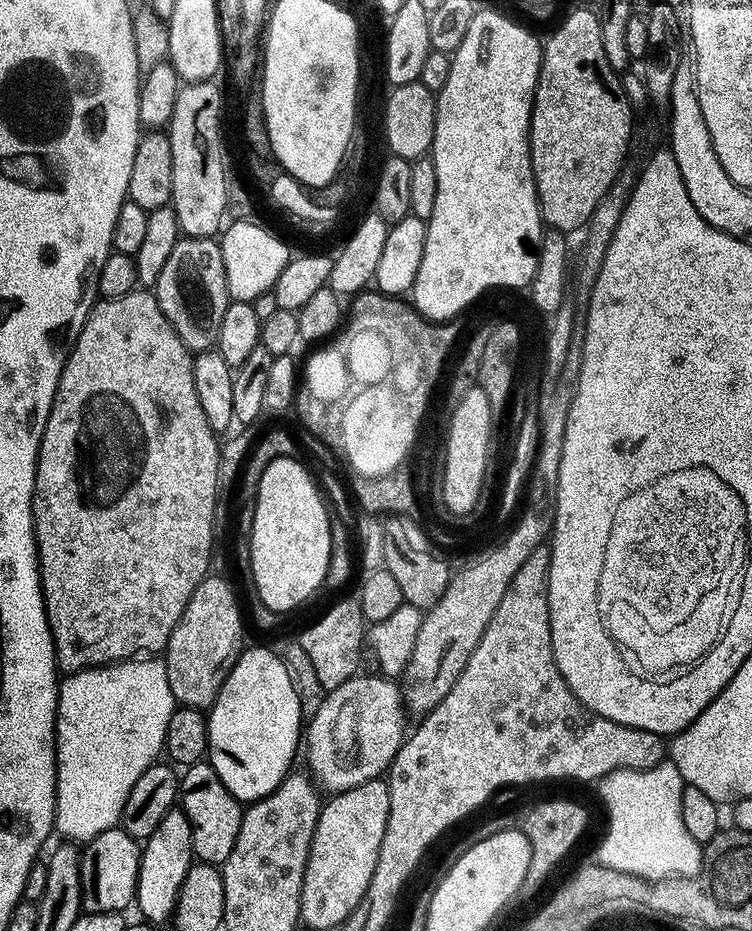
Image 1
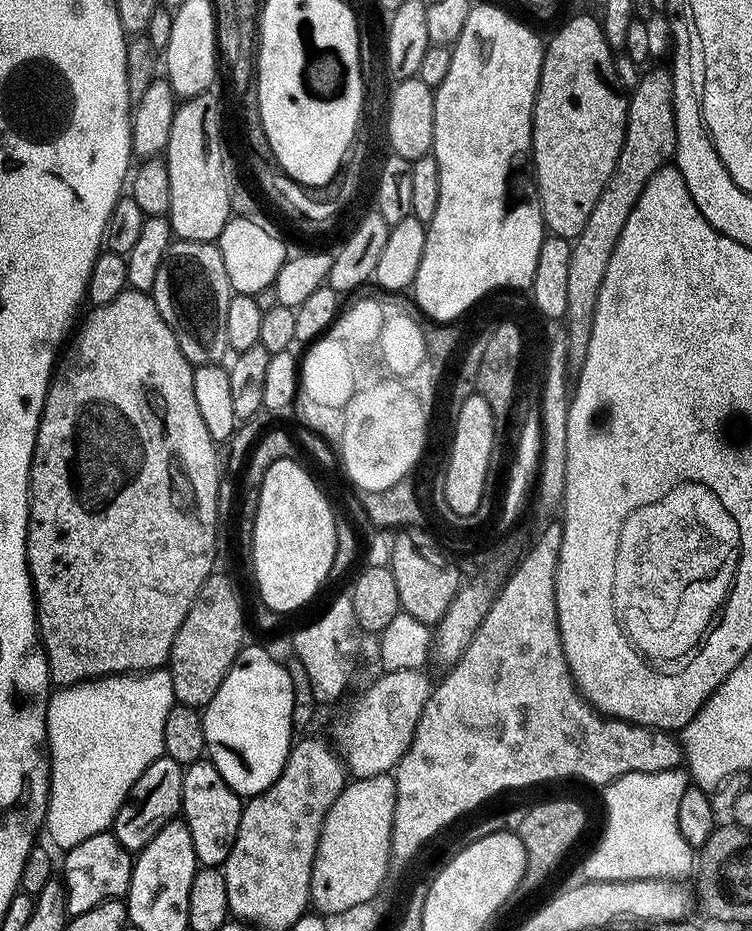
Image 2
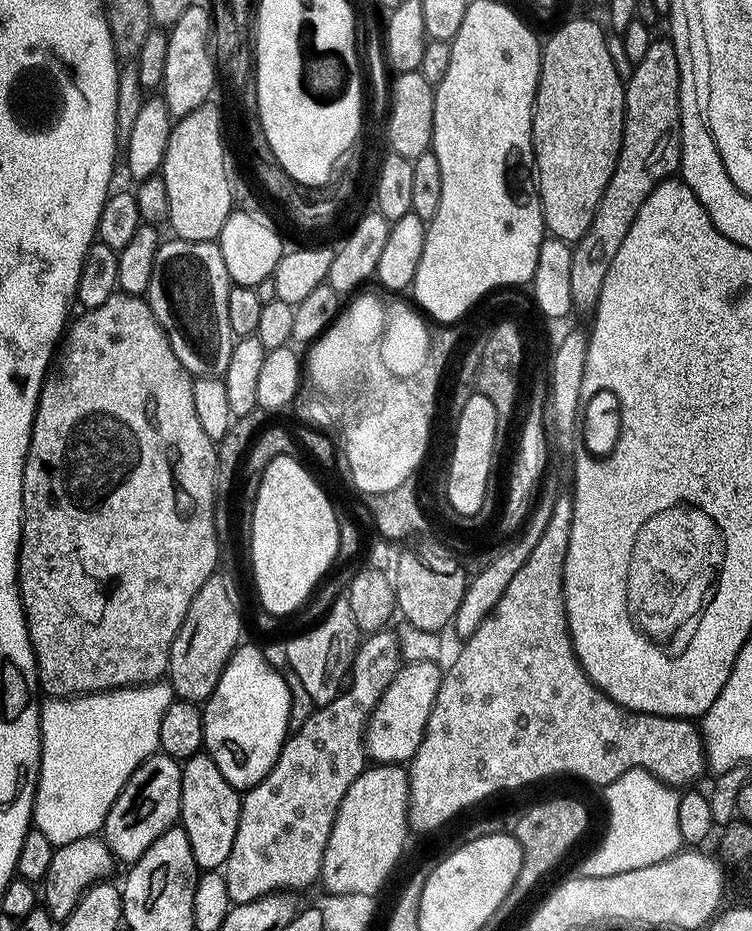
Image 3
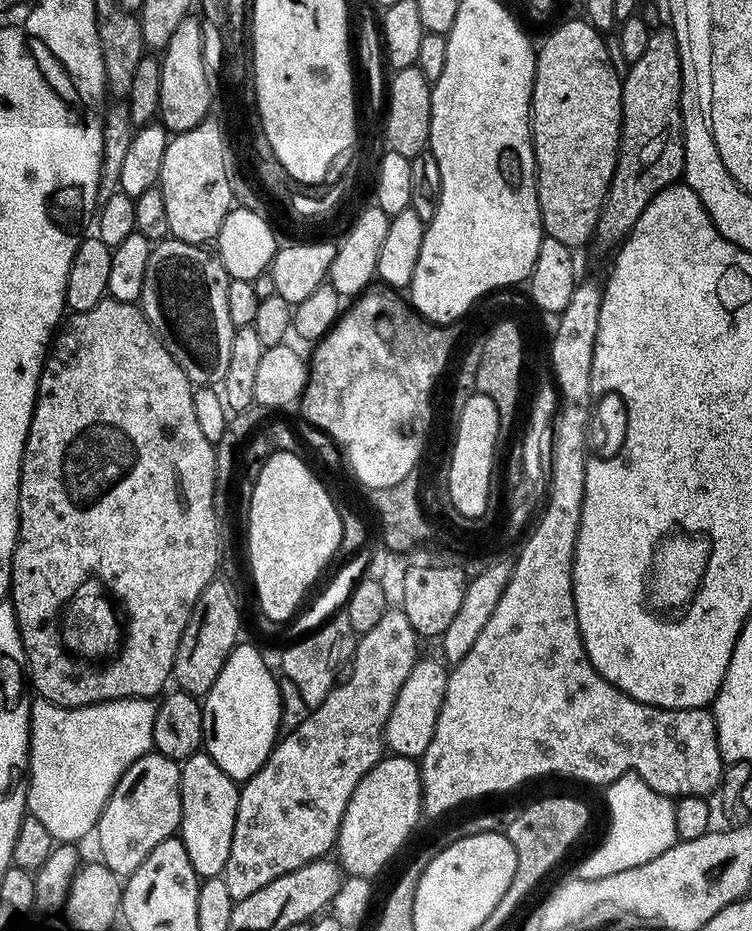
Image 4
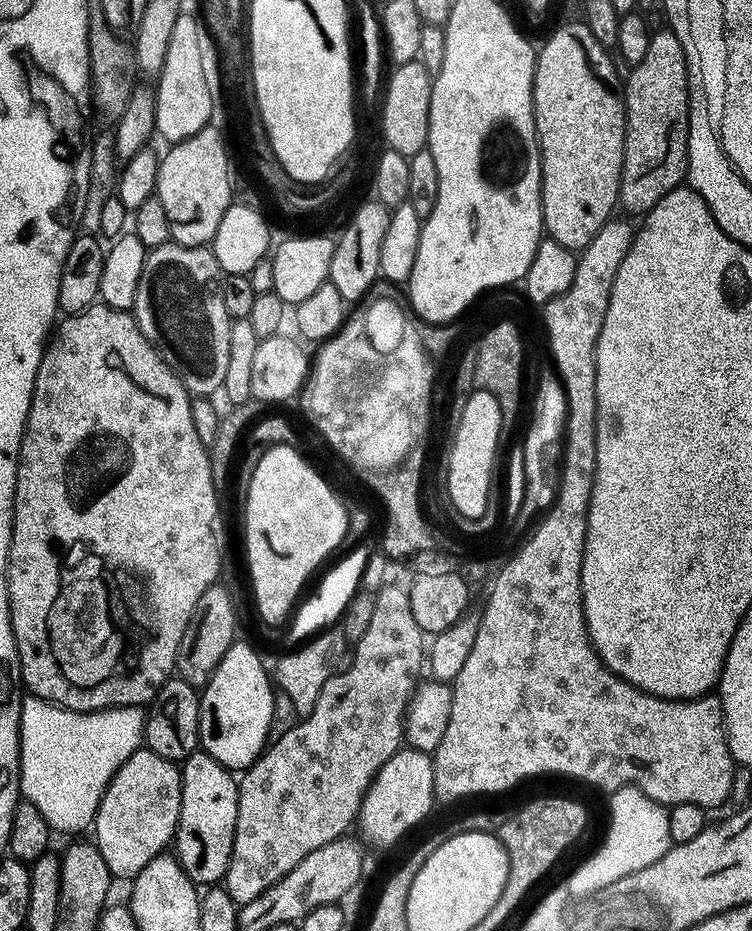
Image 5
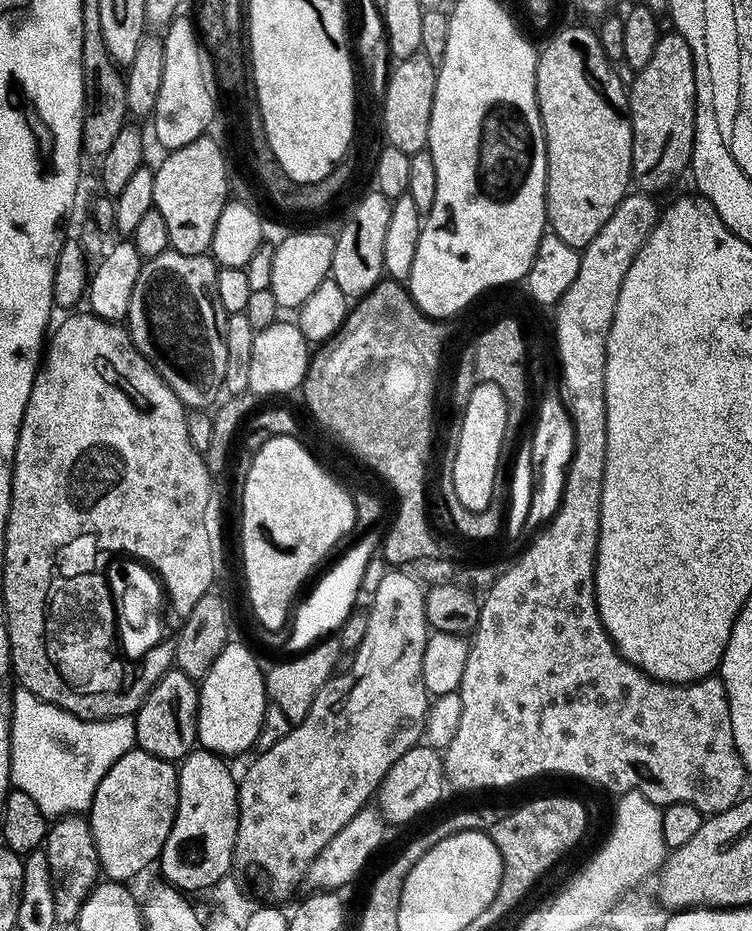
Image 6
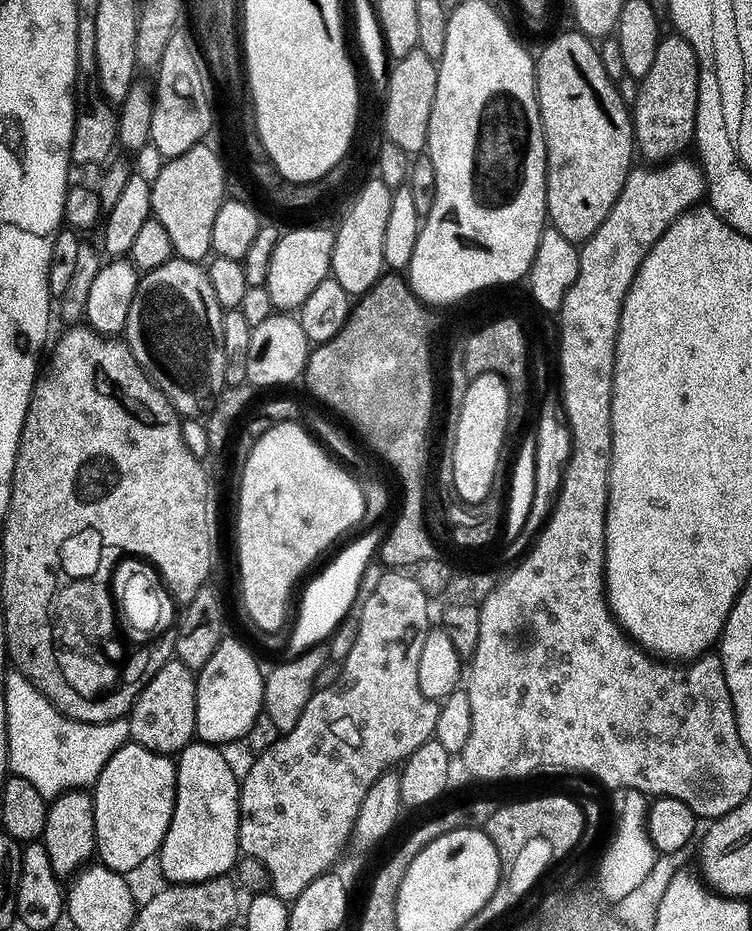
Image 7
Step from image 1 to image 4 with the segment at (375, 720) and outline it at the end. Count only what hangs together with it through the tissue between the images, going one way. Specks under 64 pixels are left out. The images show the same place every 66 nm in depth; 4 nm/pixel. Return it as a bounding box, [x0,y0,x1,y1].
[384,659,449,758]

